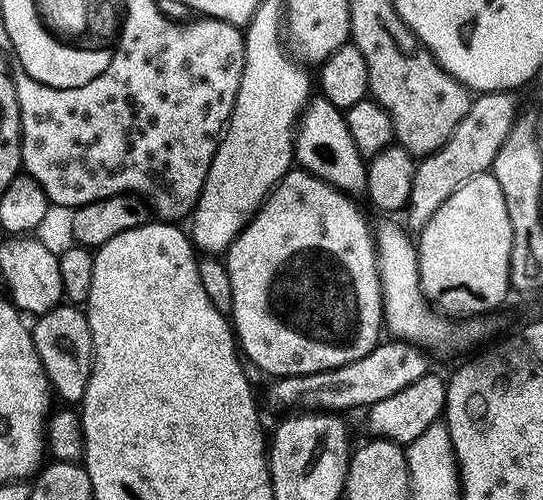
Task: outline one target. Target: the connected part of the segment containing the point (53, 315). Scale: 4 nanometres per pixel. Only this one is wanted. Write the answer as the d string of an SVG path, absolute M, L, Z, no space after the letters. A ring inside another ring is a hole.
M62 303L40 314L34 321L37 322L32 322L31 332L35 351L49 376L52 392L65 400L62 402L80 403L93 370L93 336L86 310L73 303Z

